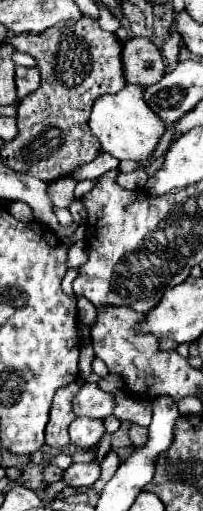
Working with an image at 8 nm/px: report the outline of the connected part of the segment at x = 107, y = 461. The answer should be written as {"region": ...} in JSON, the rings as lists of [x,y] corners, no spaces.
{"region":[[[110,450],[110,452],[104,456],[104,460],[102,460],[102,476],[100,476],[100,480],[96,480],[96,484],[94,484],[92,488],[96,488],[96,490],[100,492],[100,490],[106,486],[106,482],[114,476],[118,464],[120,464],[120,460],[118,460],[116,452]]]}

